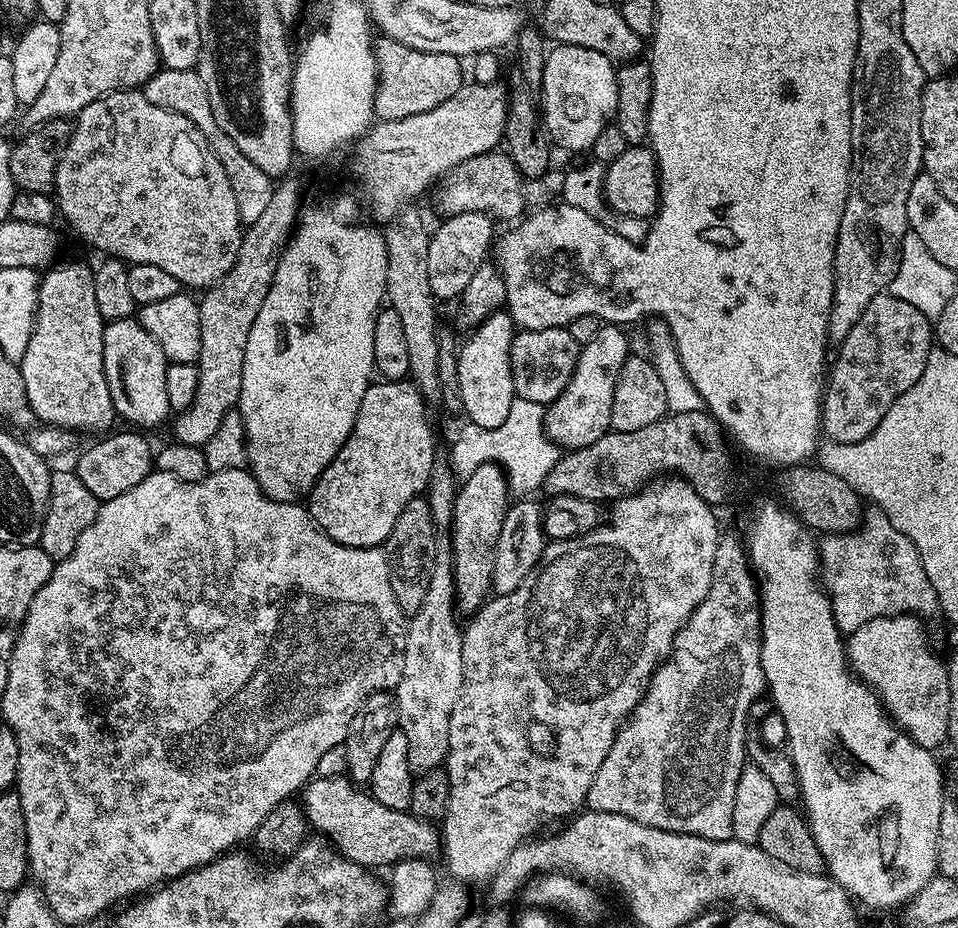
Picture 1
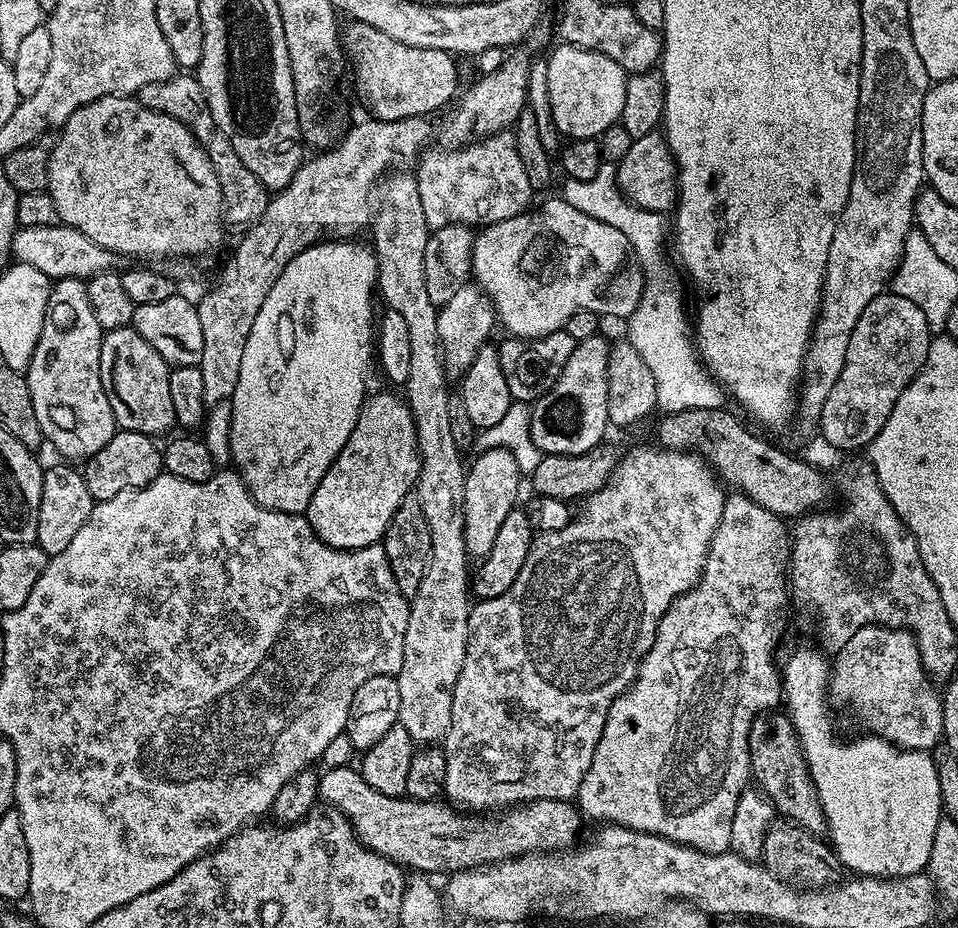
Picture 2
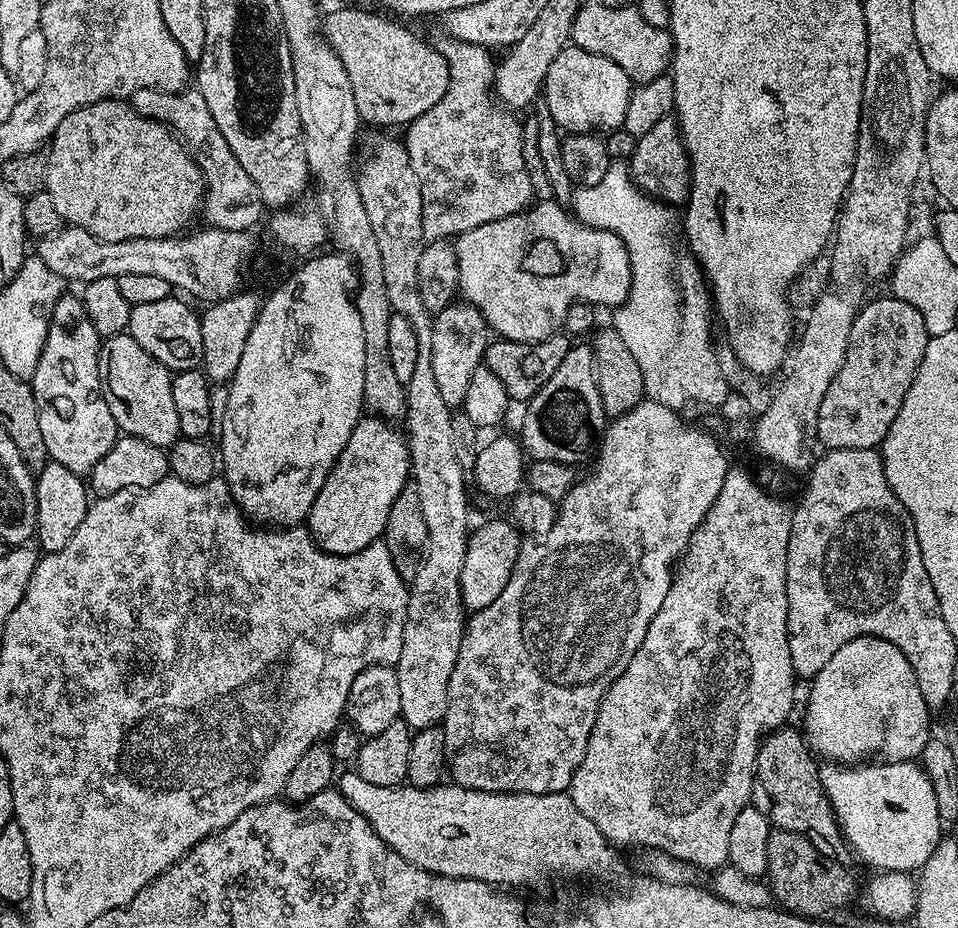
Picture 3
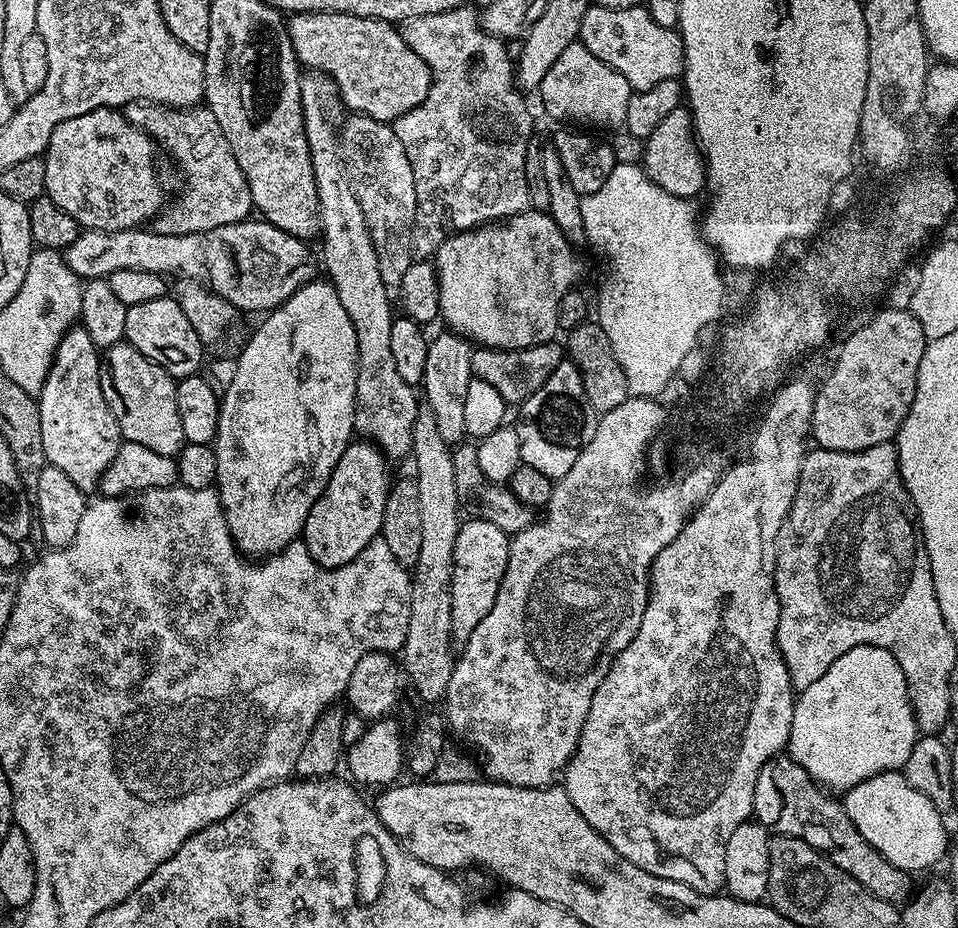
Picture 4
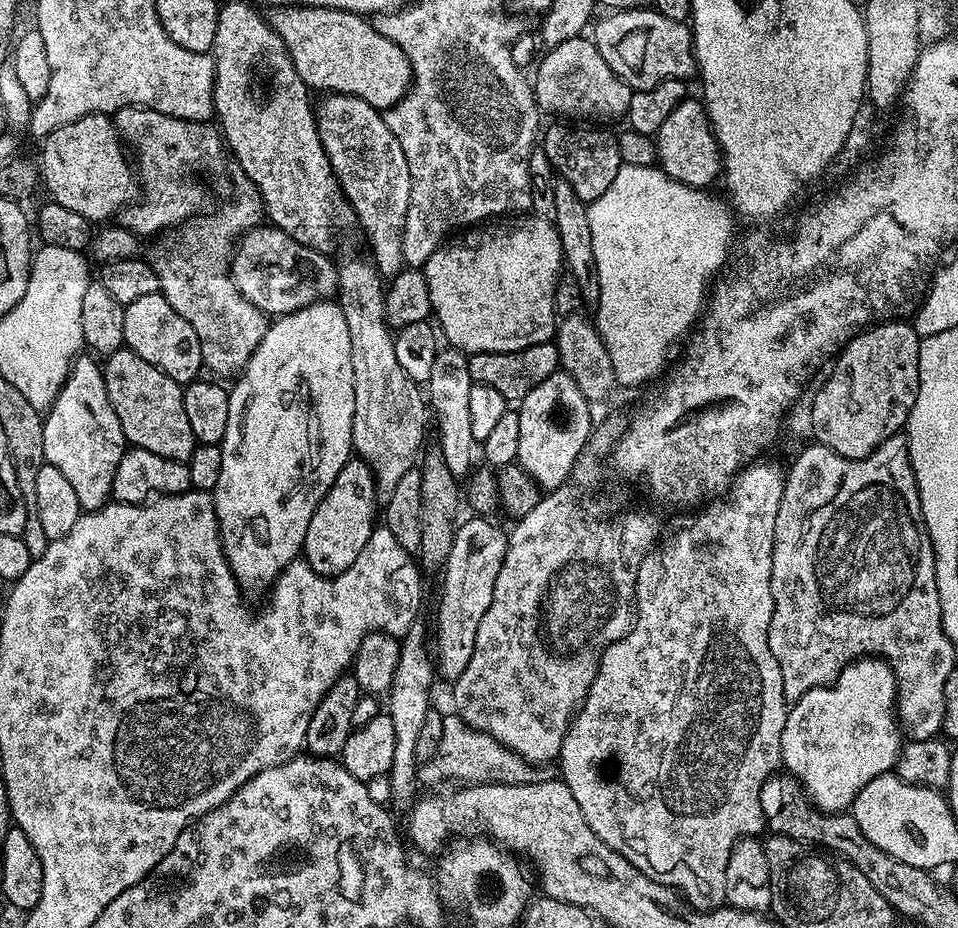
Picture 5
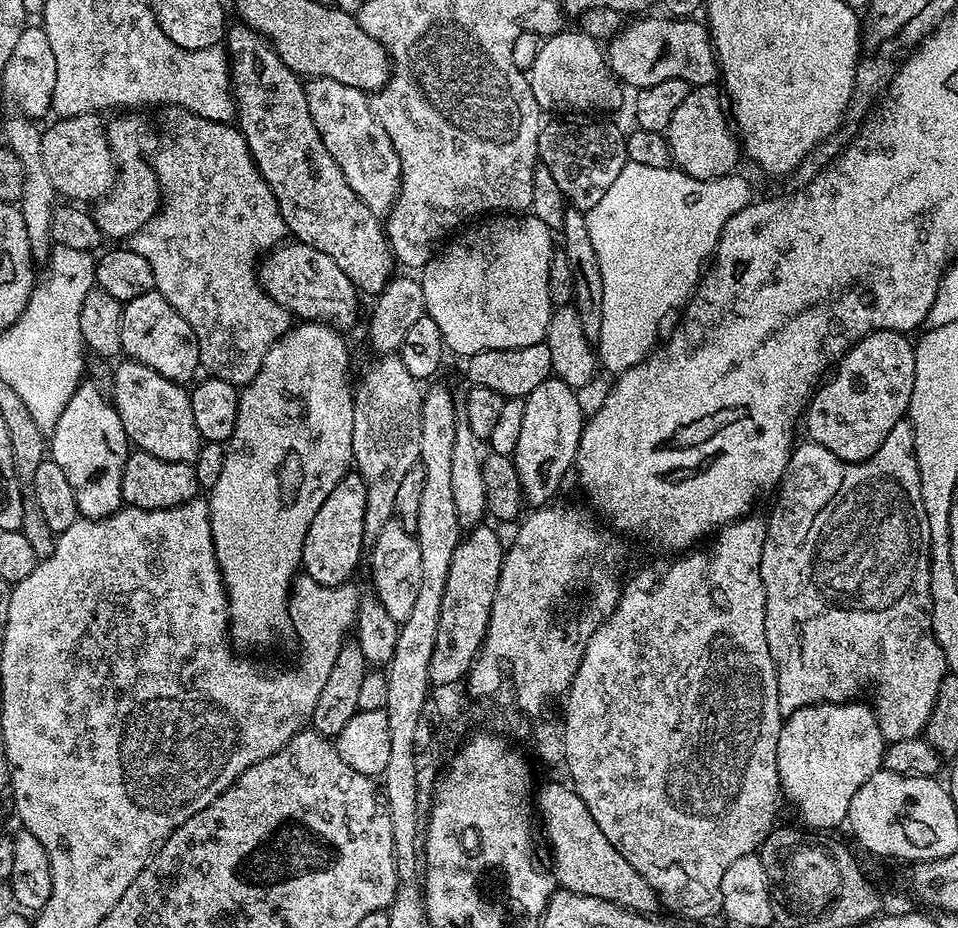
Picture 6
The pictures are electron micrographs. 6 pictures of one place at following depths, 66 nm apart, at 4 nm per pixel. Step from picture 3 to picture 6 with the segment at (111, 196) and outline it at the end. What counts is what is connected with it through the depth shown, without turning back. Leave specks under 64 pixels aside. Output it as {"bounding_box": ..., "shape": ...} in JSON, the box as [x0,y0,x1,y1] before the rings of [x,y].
{"bounding_box":[42,112,118,202],"shape":[[[96,112],[57,119],[56,124],[43,129],[42,159],[50,174],[54,190],[65,201],[89,202],[103,198],[112,191],[118,179],[118,164],[112,161],[112,148],[108,145],[109,129],[99,120]]]}

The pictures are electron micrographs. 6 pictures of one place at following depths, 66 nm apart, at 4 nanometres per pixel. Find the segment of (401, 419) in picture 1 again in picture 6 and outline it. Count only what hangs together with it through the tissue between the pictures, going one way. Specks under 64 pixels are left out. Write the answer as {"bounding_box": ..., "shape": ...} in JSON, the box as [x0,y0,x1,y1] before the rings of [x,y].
{"bounding_box":[300,470,366,588],"shape":[[[354,470],[346,475],[330,490],[326,502],[318,506],[310,530],[306,530],[306,542],[302,546],[300,563],[303,575],[314,578],[322,586],[337,588],[353,579],[360,564],[360,554],[365,553],[364,522],[366,520],[366,482]]]}

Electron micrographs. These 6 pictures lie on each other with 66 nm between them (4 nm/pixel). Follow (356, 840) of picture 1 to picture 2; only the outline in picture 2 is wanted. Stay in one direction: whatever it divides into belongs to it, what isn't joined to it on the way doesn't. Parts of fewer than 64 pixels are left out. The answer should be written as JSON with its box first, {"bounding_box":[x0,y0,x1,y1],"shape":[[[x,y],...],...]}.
{"bounding_box":[319,766,582,874],"shape":[[[352,766],[324,768],[319,778],[319,799],[323,803],[325,800],[329,809],[341,812],[352,823],[357,838],[367,848],[416,874],[477,870],[523,856],[525,852],[563,852],[581,839],[582,813],[575,803],[566,800],[521,802],[507,809],[501,820],[480,818],[475,824],[471,815],[458,814],[448,802],[381,794]]]}

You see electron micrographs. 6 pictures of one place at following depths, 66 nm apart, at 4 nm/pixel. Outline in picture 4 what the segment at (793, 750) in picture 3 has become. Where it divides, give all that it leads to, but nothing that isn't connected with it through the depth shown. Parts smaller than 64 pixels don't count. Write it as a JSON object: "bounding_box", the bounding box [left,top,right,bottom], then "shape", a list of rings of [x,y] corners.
{"bounding_box":[752,758,913,906],"shape":[[[790,758],[771,760],[758,778],[754,786],[752,814],[760,822],[767,821],[768,788],[780,803],[780,809],[776,812],[775,829],[779,835],[798,838],[814,846],[814,850],[818,850],[826,859],[834,862],[838,870],[846,870],[846,874],[850,874],[854,882],[858,882],[863,888],[870,890],[870,894],[886,902],[900,906],[913,895],[913,877],[902,869],[896,868],[894,862],[882,858],[882,854],[878,854],[878,850],[874,850],[874,846],[870,846],[870,842],[866,842],[862,834],[858,834],[858,826],[854,826],[843,803],[829,795],[821,785],[816,783],[809,772],[802,770],[802,766],[798,766],[798,762]]]}

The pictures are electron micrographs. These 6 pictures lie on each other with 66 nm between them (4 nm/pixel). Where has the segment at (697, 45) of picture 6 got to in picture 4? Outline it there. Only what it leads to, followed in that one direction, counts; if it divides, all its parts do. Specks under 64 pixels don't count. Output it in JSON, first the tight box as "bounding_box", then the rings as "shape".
{"bounding_box":[578,6,684,92],"shape":[[[643,6],[588,8],[586,18],[582,18],[578,40],[586,46],[586,50],[590,50],[590,54],[594,54],[594,58],[602,58],[602,62],[622,74],[633,92],[650,90],[650,86],[658,86],[658,82],[677,79],[684,70],[684,43],[679,31],[658,26]]]}

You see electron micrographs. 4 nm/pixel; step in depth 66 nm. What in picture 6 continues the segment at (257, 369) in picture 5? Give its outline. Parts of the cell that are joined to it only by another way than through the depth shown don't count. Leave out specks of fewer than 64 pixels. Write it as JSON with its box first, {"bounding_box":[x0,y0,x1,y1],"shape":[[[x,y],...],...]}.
{"bounding_box":[207,322,354,648],"shape":[[[300,322],[289,328],[283,340],[266,354],[260,372],[250,383],[243,385],[238,402],[238,422],[234,422],[234,434],[226,442],[225,465],[222,466],[221,477],[207,493],[210,510],[210,530],[212,541],[216,547],[216,561],[220,567],[220,580],[224,583],[224,592],[228,595],[228,623],[230,636],[237,645],[244,648],[260,648],[263,644],[272,644],[290,628],[288,619],[288,598],[292,590],[292,581],[301,571],[300,555],[306,542],[306,530],[310,530],[310,522],[314,522],[314,514],[318,514],[318,506],[326,502],[330,490],[338,486],[338,482],[353,467],[352,439],[354,438],[354,395],[353,385],[348,385],[348,348],[339,331],[330,324],[319,322]]]}

